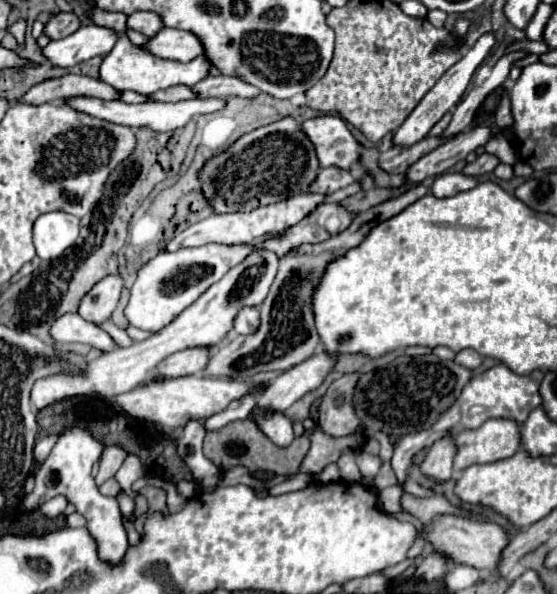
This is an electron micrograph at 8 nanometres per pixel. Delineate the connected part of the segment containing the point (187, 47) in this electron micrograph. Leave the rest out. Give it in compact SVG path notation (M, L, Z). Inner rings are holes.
M163 29L157 37L151 37L145 49L163 59L175 59L185 63L203 55L201 39L197 35L191 35L189 31L179 29Z

